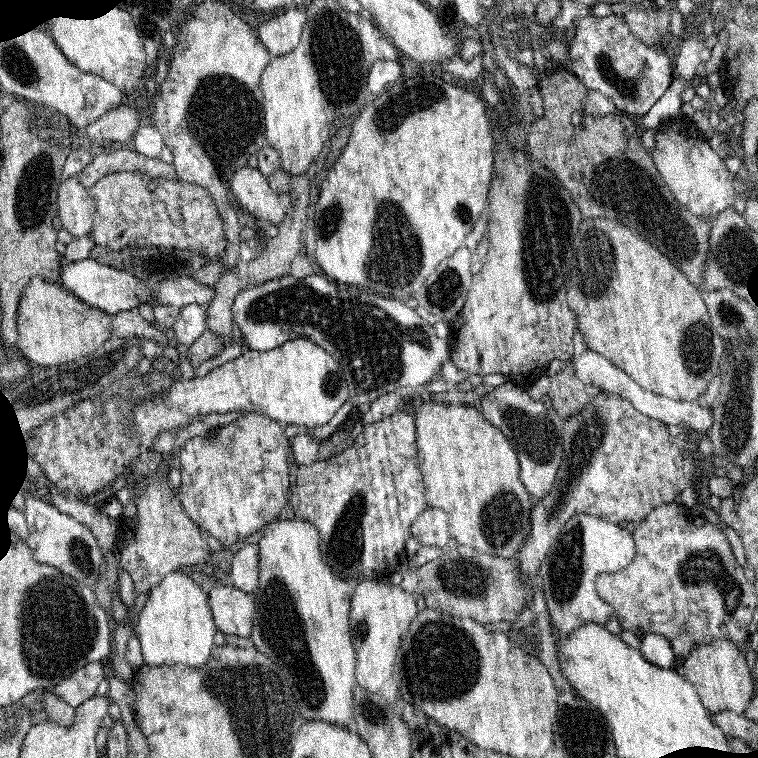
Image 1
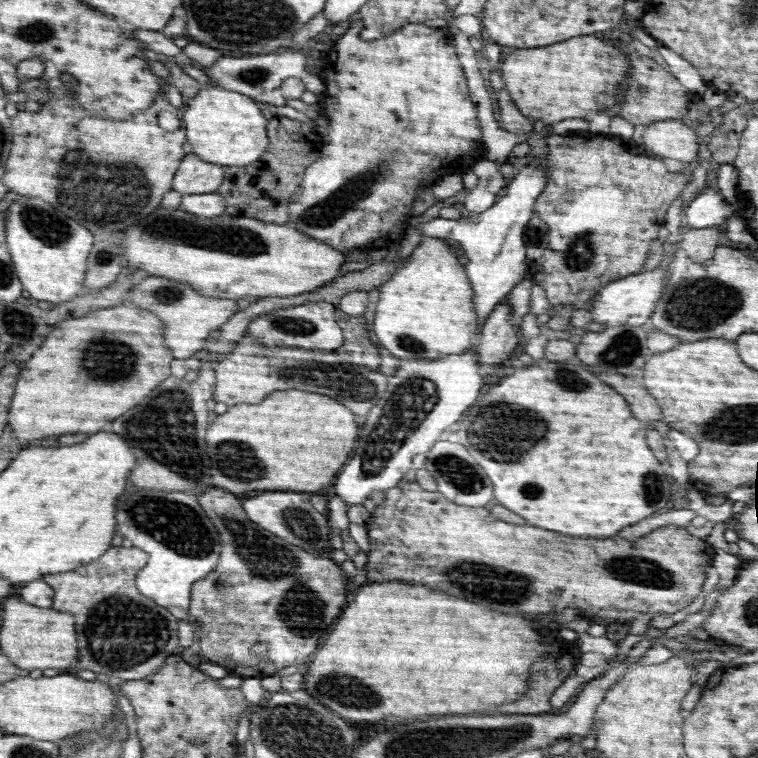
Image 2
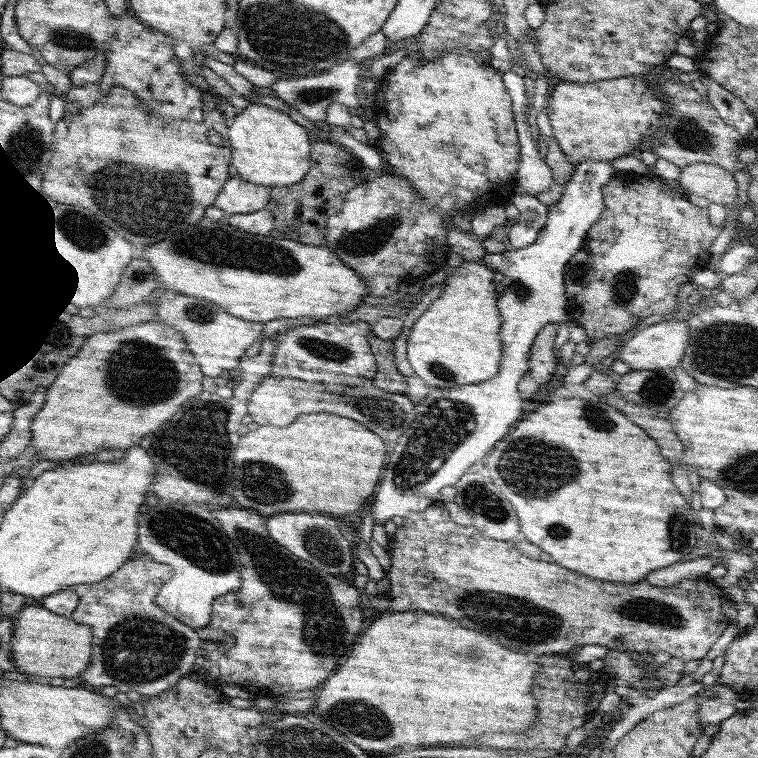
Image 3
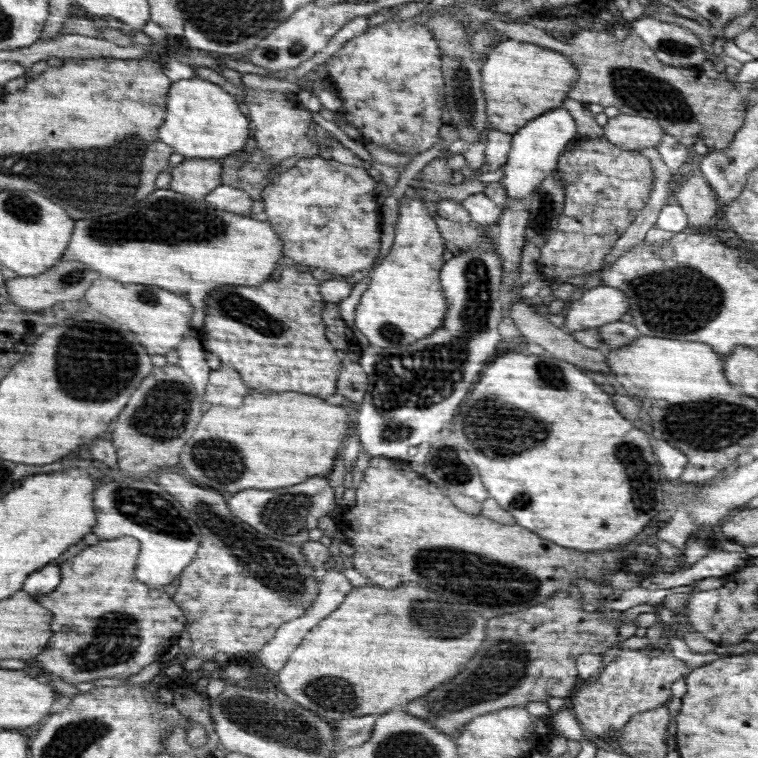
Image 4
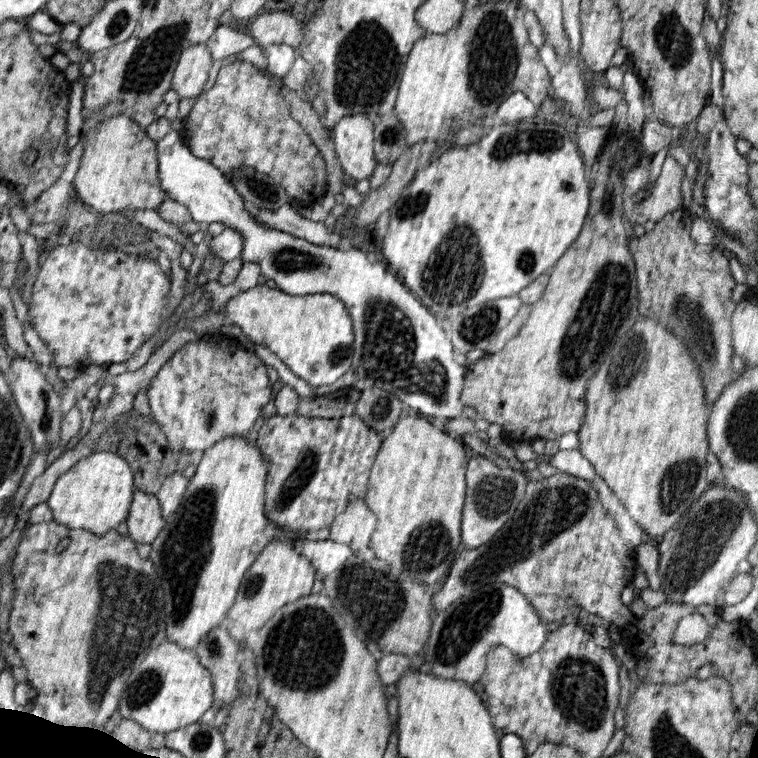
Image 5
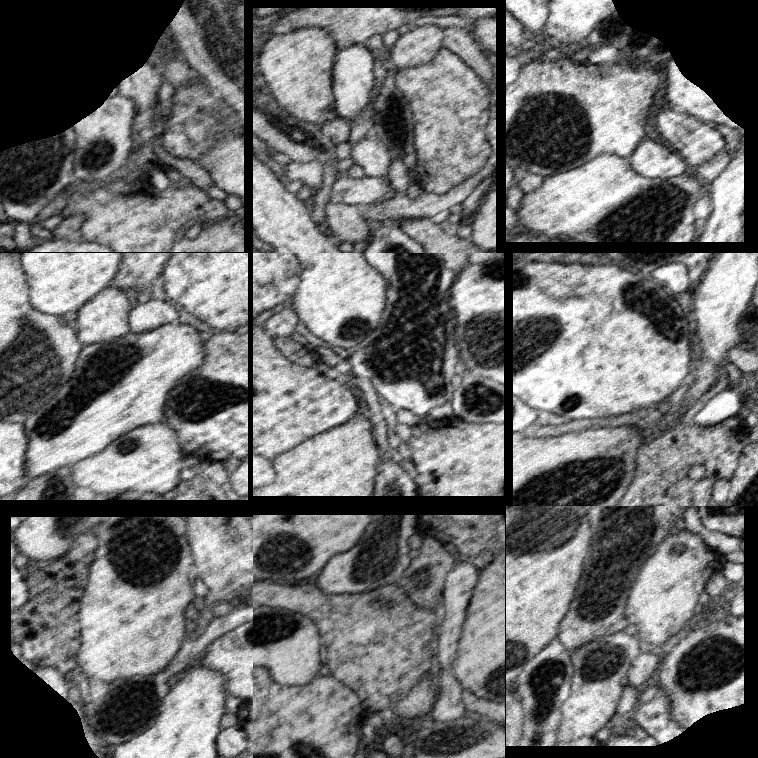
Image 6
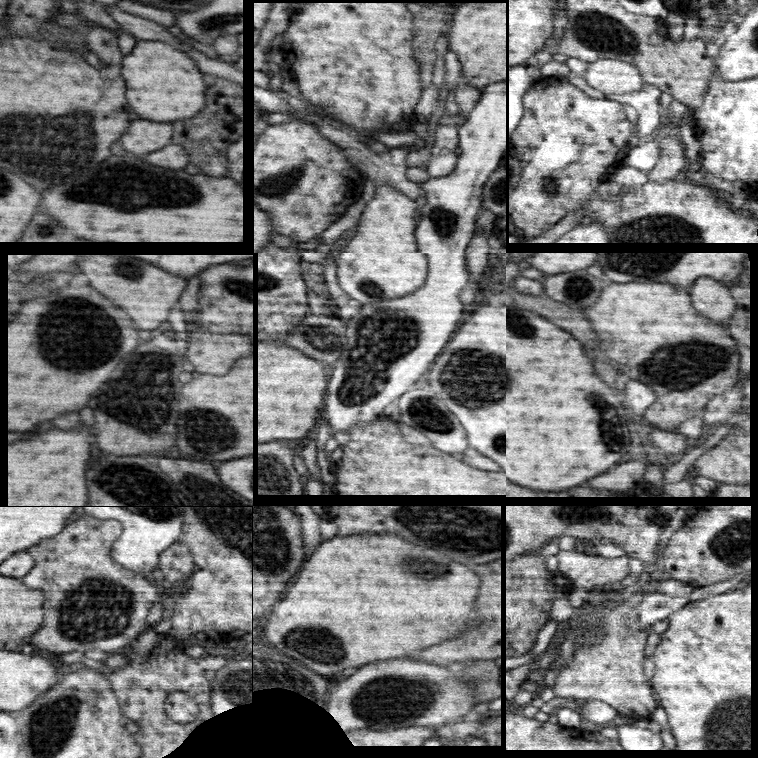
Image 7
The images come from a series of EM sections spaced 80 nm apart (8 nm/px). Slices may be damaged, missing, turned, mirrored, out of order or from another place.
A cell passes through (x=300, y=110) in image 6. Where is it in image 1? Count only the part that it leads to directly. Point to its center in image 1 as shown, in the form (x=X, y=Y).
(x=55, y=327)

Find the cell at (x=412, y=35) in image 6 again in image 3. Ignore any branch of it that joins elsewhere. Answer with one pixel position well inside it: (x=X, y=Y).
(x=716, y=184)

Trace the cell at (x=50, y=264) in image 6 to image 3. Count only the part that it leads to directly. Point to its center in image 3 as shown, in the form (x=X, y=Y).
(x=269, y=149)

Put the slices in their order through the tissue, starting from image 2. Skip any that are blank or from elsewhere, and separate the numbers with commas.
2, 3, 7, 5, 4, 1, 6

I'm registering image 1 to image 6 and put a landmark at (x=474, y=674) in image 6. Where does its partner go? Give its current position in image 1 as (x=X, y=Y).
(x=680, y=389)

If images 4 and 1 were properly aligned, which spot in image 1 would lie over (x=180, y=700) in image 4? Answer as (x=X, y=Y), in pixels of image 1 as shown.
(x=741, y=486)

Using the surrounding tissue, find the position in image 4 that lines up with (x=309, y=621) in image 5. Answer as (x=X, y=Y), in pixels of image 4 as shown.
(x=128, y=360)

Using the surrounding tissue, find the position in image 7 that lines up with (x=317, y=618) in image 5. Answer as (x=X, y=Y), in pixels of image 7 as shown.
(x=108, y=341)

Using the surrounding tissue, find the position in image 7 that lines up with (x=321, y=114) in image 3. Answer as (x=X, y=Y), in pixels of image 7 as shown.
(x=218, y=46)

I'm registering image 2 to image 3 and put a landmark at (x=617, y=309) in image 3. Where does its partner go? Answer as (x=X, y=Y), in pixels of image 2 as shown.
(x=577, y=269)

